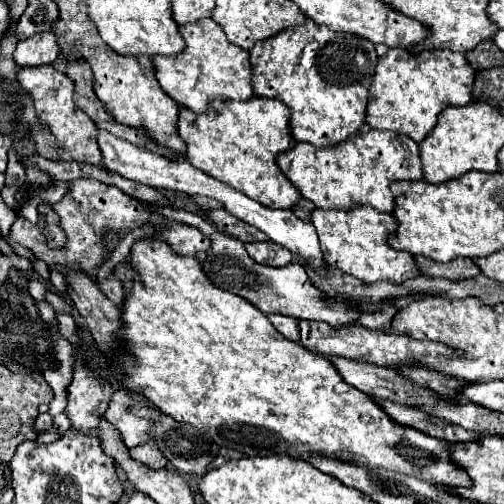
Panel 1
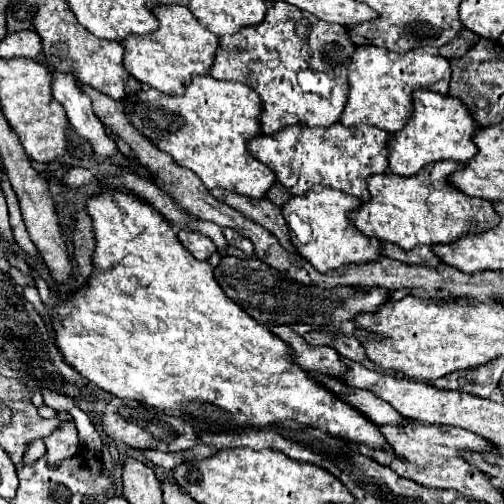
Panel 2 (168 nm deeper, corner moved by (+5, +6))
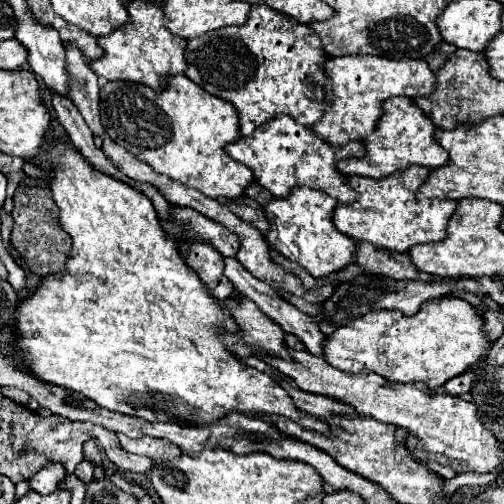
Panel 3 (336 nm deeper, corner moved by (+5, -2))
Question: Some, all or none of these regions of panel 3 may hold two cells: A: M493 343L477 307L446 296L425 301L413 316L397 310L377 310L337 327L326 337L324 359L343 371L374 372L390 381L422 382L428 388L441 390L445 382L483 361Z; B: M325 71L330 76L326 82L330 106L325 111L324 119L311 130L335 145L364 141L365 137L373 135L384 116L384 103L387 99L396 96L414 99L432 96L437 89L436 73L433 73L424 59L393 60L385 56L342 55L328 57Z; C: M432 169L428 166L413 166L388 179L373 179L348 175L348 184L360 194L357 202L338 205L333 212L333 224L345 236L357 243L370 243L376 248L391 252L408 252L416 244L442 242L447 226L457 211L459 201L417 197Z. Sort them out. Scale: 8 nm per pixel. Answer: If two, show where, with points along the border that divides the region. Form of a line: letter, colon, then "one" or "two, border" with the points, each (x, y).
A: one
B: one
C: one

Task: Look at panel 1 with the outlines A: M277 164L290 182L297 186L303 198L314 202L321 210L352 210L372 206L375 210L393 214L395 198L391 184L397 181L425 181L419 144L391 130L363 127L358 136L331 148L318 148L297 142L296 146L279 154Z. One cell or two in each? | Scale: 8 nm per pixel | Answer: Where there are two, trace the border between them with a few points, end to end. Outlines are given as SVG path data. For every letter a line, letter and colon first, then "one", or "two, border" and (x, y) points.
A: one

